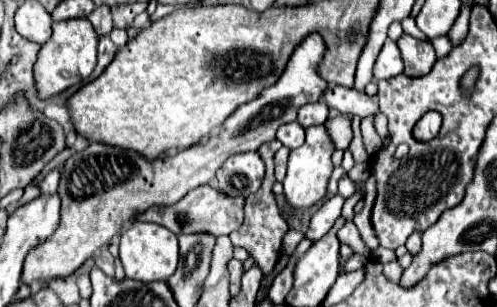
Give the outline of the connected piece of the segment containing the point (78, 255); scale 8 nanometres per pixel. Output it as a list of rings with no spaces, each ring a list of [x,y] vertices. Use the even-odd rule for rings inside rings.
[[[313,33],[313,35],[305,37],[305,41],[293,51],[281,79],[275,85],[267,87],[253,103],[245,103],[235,113],[231,113],[225,119],[225,123],[221,125],[219,133],[211,135],[209,141],[203,143],[203,145],[193,145],[189,149],[179,151],[177,155],[165,157],[165,159],[159,157],[159,159],[153,159],[153,161],[145,159],[137,151],[119,149],[119,147],[111,147],[111,145],[105,145],[105,143],[93,143],[85,151],[71,155],[67,159],[67,163],[65,163],[65,173],[63,173],[61,183],[59,183],[59,195],[61,195],[61,201],[63,201],[63,205],[61,205],[61,223],[59,223],[57,231],[41,247],[33,249],[27,255],[25,267],[23,267],[23,283],[31,287],[35,281],[49,283],[53,279],[65,279],[65,277],[73,275],[87,259],[93,257],[93,253],[97,249],[109,247],[119,237],[123,227],[133,221],[133,217],[147,211],[149,207],[165,207],[165,205],[177,203],[191,189],[195,189],[199,185],[205,185],[205,183],[211,183],[215,179],[215,171],[221,167],[221,163],[225,163],[225,159],[229,155],[259,149],[263,143],[273,141],[275,133],[277,133],[277,129],[281,125],[295,121],[299,107],[319,101],[321,95],[325,93],[327,83],[313,71],[313,69],[317,69],[317,63],[323,59],[323,51],[325,51],[325,43],[323,43],[321,35]]]

